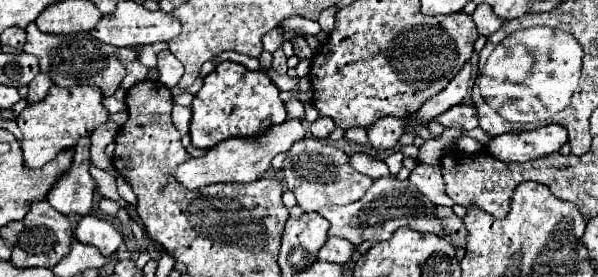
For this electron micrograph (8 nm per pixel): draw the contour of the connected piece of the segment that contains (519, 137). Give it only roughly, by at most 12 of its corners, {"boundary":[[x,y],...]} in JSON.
{"boundary":[[550,124],[508,132],[486,144],[498,160],[514,164],[558,152],[566,130]]}

